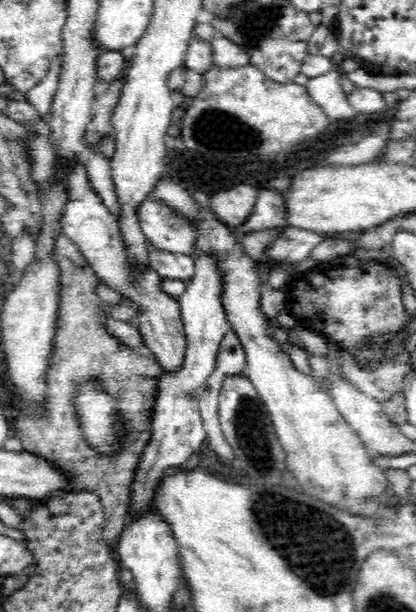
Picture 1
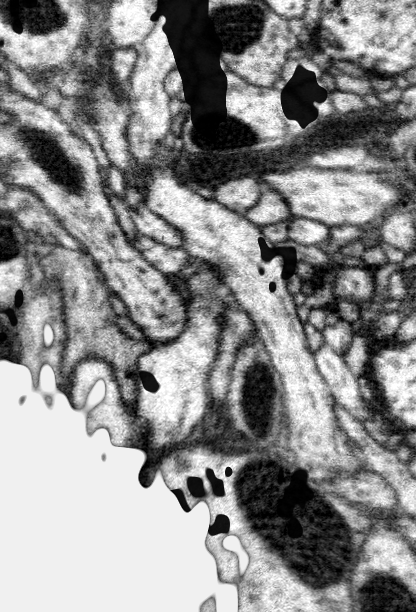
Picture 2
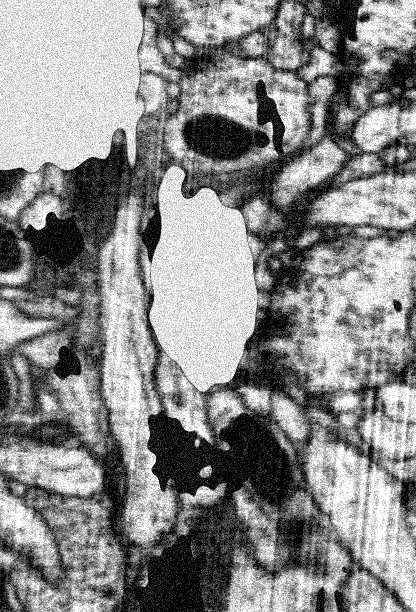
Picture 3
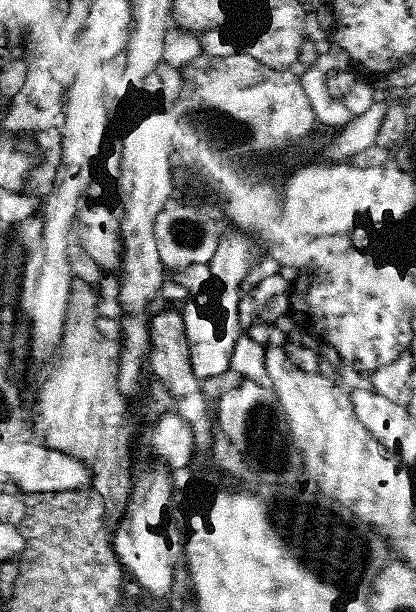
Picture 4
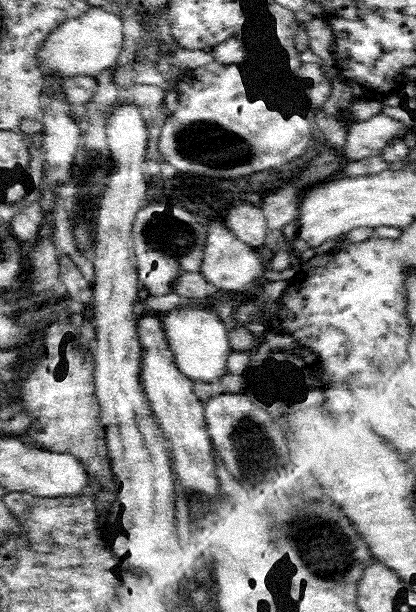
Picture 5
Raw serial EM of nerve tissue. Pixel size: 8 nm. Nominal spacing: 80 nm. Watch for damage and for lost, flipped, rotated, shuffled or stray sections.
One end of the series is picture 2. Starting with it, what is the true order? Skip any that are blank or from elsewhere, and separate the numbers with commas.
2, 1, 4, 5, 3

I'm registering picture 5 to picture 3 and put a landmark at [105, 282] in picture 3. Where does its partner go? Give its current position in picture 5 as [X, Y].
[97, 285]

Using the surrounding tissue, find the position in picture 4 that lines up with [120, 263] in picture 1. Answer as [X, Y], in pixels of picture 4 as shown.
[130, 267]

